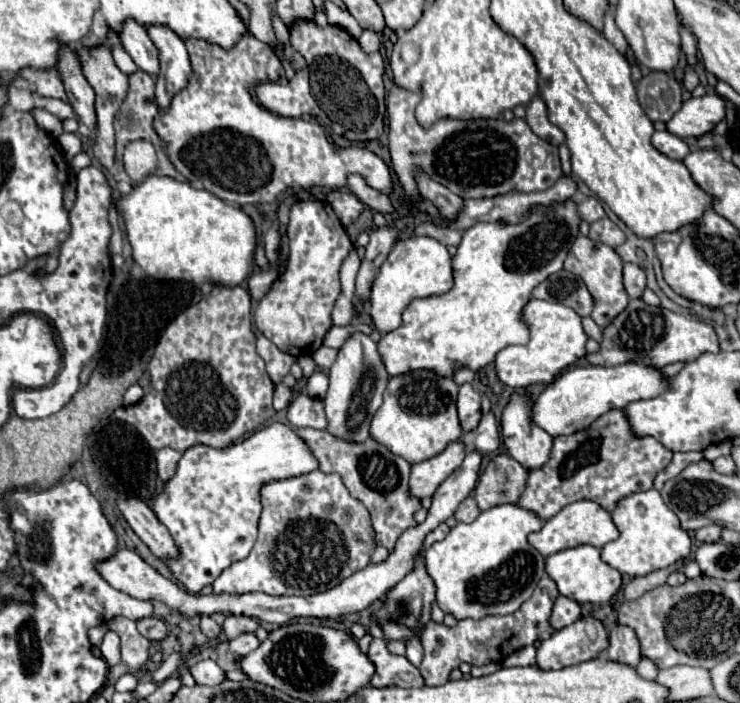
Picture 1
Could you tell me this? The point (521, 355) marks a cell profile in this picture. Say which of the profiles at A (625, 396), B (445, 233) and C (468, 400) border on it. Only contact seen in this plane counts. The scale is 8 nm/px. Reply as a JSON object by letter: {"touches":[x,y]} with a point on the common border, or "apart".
{"A":{"touches":[561,371]},"B":"apart","C":"apart"}

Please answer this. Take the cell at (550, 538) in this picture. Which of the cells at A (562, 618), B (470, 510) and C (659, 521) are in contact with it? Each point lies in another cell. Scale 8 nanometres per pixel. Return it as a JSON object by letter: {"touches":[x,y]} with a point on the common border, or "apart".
{"A":"apart","B":"apart","C":{"touches":[617,530]}}

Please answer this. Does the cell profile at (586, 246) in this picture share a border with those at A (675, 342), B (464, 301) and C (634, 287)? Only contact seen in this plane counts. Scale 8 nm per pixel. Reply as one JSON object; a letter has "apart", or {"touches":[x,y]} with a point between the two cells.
{"A":{"touches":[617,314]},"B":{"touches":[568,250]},"C":{"touches":[623,283]}}

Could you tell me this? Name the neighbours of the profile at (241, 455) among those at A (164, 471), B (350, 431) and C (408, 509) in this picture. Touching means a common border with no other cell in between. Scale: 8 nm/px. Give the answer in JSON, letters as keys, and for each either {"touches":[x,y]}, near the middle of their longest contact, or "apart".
{"A":{"touches":[174,469]},"B":"apart","C":{"touches":[307,446]}}

